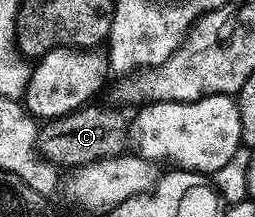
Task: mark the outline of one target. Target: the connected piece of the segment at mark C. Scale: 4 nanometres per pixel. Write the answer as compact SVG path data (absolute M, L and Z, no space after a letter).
M88 104L60 118L49 118L39 127L36 149L45 162L51 162L57 168L85 166L90 162L111 158L125 149L126 131L130 125L126 114L124 118L120 110L106 110L94 105Z

